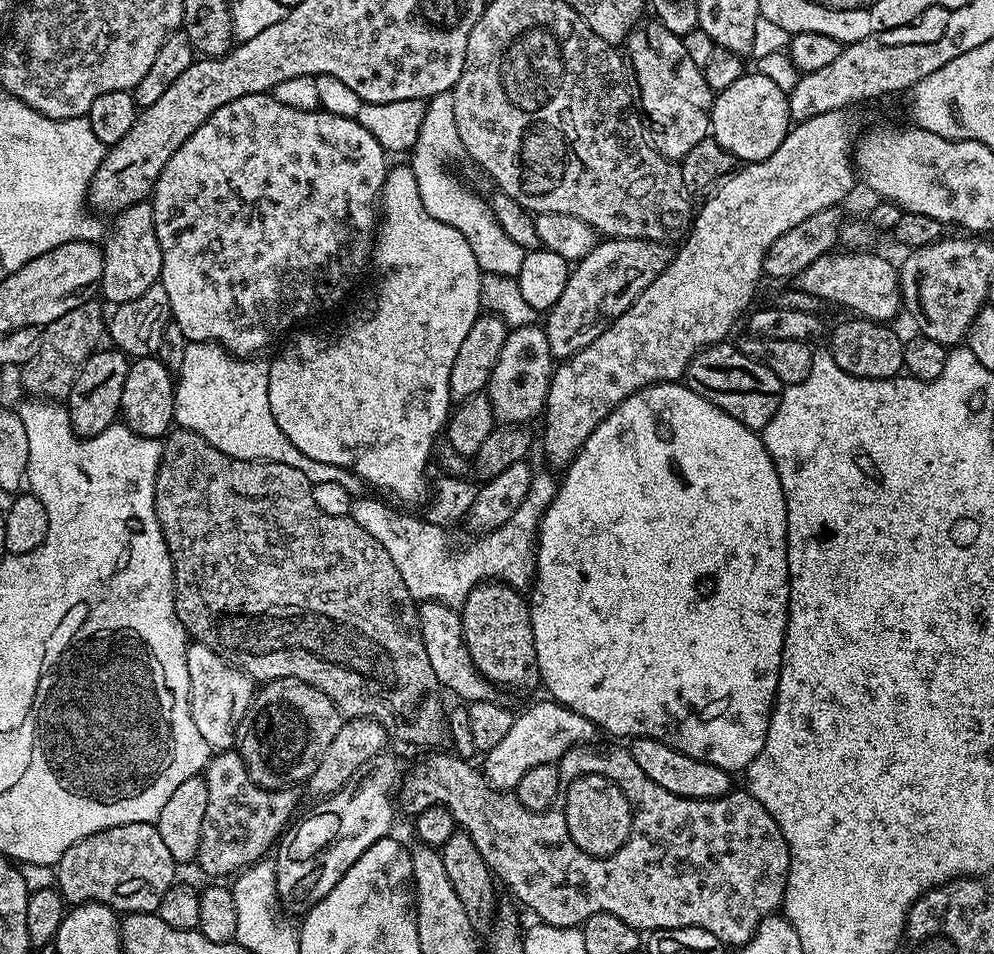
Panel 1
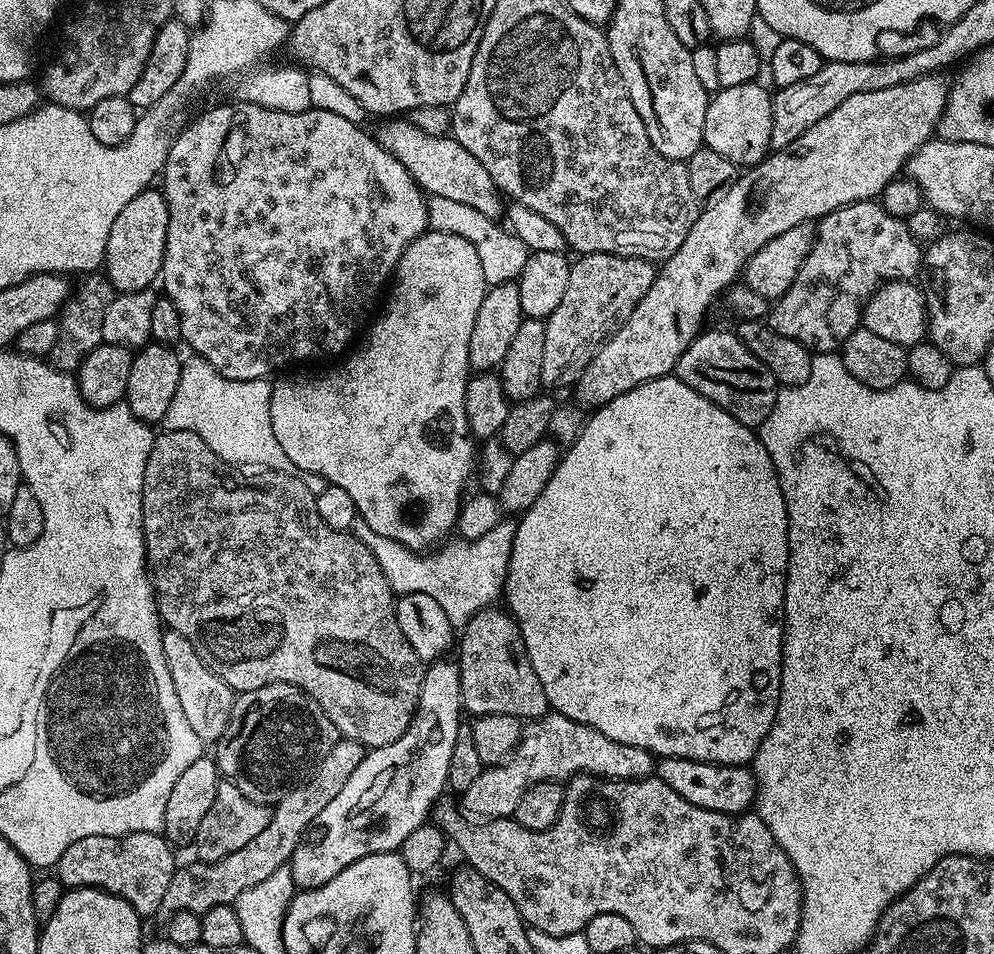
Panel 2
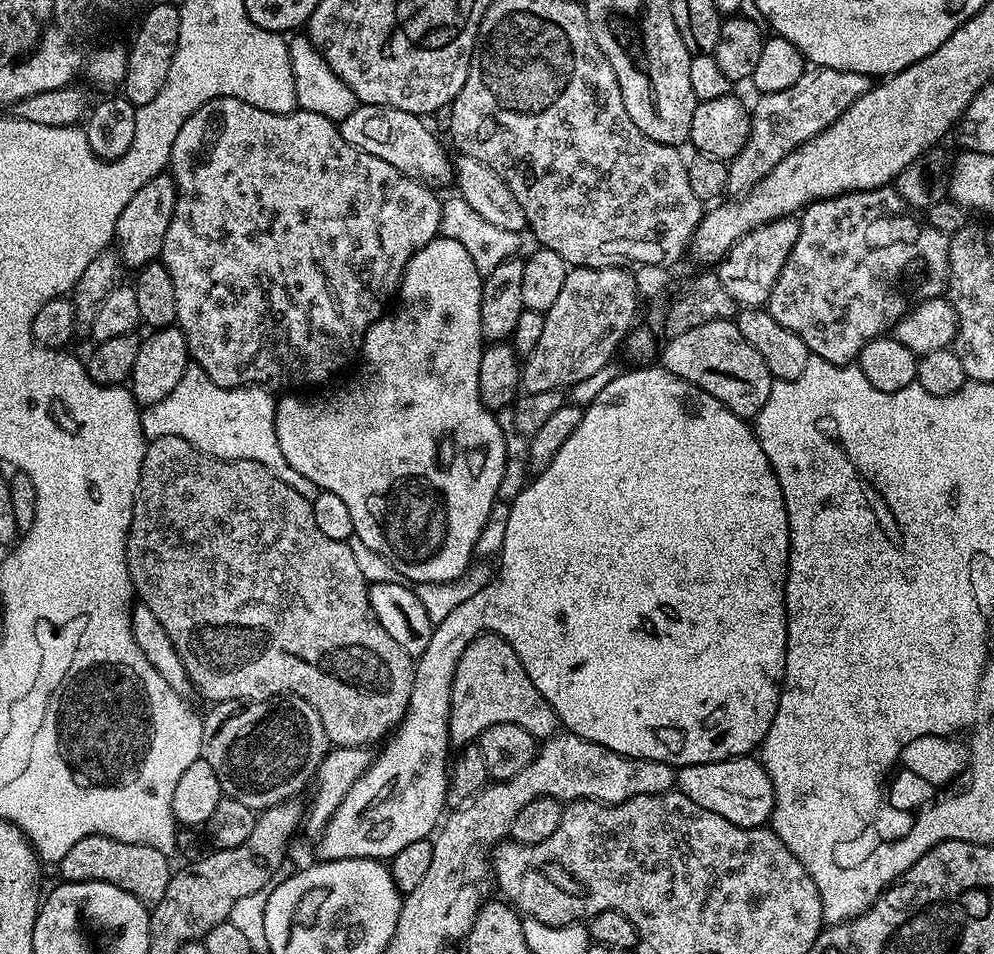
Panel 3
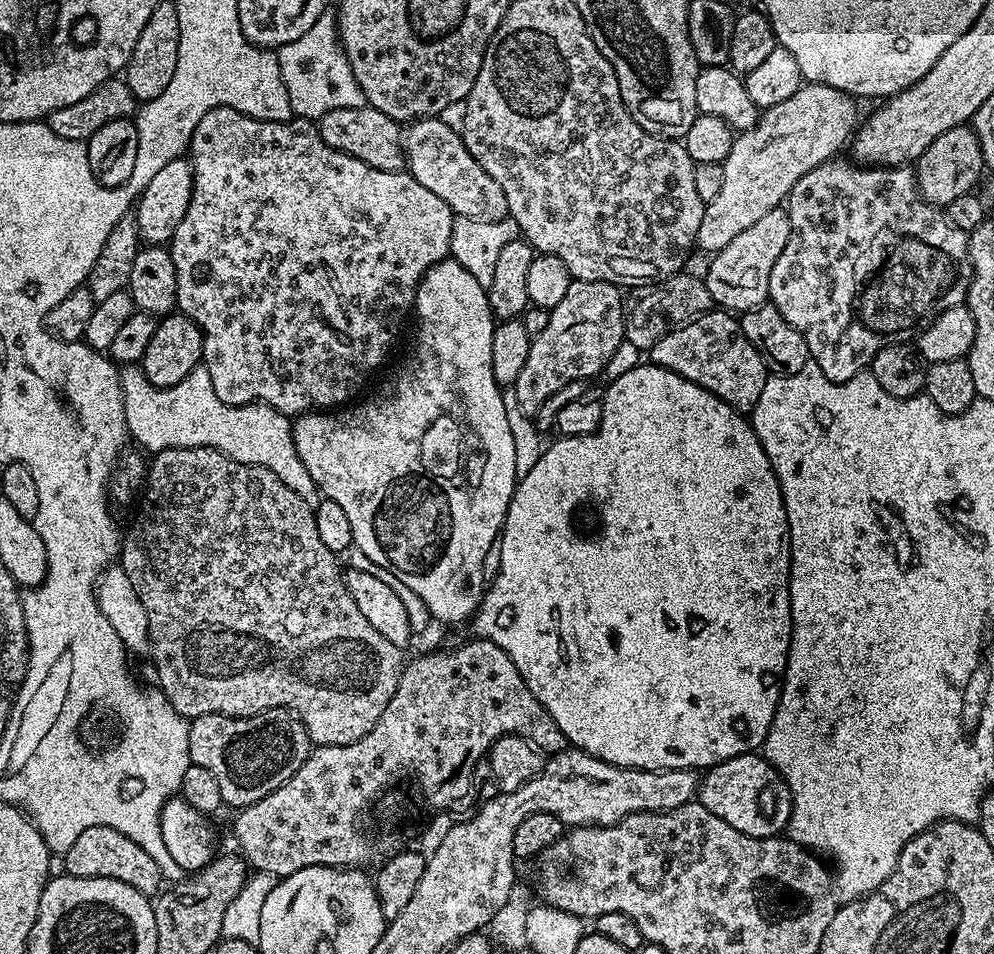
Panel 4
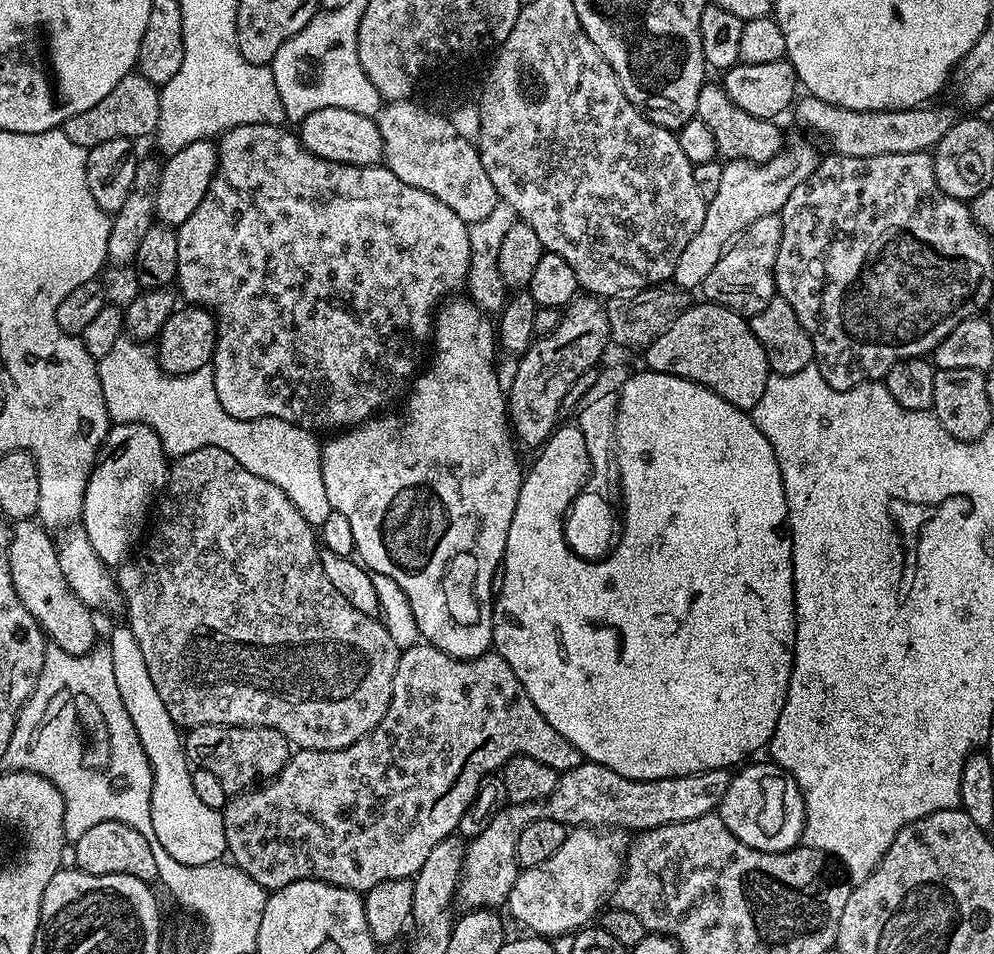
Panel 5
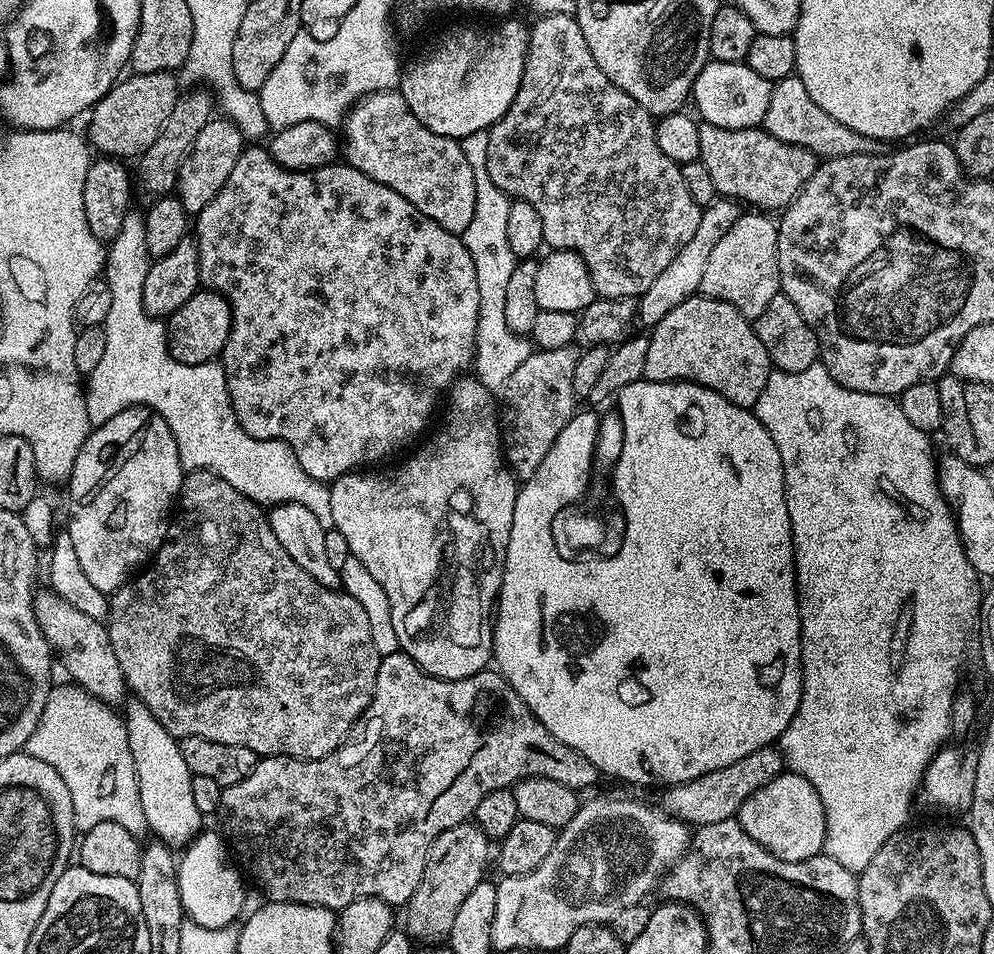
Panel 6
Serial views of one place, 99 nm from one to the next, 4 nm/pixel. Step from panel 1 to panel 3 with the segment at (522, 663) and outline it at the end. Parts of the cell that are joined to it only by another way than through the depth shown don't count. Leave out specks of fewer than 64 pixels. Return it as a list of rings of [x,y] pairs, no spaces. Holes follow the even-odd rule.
[[[485,634],[470,642],[456,663],[448,713],[448,735],[453,745],[467,746],[479,741],[480,735],[490,730],[490,726],[499,724],[522,726],[522,730],[540,742],[558,732],[556,712],[550,702],[538,694],[534,682],[530,682],[518,654],[501,636]]]

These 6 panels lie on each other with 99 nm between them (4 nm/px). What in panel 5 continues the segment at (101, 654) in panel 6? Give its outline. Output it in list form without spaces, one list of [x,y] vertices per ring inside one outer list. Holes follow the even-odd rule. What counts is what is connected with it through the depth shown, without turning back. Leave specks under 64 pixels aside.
[[[35,519],[18,520],[11,525],[12,537],[8,557],[10,558],[10,578],[14,582],[14,590],[30,610],[32,617],[40,623],[45,637],[55,647],[66,650],[66,654],[85,656],[97,647],[96,620],[93,609],[87,608],[70,589],[62,574],[62,566],[58,566],[58,544],[53,533]]]

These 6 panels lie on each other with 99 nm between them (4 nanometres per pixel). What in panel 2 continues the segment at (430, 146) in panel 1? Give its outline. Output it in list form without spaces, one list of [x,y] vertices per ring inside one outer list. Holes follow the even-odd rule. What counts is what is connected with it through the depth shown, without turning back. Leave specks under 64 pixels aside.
[[[438,196],[428,200],[428,222],[431,231],[458,234],[458,238],[466,238],[466,242],[470,242],[470,246],[478,250],[478,262],[482,262],[482,278],[485,285],[519,281],[522,266],[526,266],[530,253],[526,242],[522,242],[522,238],[515,236],[507,227],[486,218],[486,214],[478,214],[474,206],[462,206],[462,202],[453,202],[451,198]]]

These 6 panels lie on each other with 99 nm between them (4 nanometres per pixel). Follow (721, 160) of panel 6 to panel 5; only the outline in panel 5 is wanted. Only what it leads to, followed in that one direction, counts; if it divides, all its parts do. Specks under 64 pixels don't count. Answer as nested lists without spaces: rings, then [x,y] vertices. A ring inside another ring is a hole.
[[[706,82],[702,86],[698,94],[696,116],[706,122],[706,126],[710,126],[717,153],[728,162],[749,160],[752,164],[765,164],[770,158],[779,156],[786,144],[786,140],[780,137],[779,123],[776,120],[763,120],[754,118],[754,114],[746,114],[746,110],[734,106],[734,102],[724,93],[719,83]]]

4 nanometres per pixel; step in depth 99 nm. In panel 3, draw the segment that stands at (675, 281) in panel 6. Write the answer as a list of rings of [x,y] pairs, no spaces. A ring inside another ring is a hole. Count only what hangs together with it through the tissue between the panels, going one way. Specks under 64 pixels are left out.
[[[812,66],[804,71],[798,82],[794,82],[794,86],[790,86],[790,90],[763,93],[756,108],[754,104],[750,112],[752,130],[746,146],[728,164],[727,191],[743,194],[754,187],[796,148],[801,148],[840,119],[844,111],[854,106],[854,102],[872,87],[871,76]]]

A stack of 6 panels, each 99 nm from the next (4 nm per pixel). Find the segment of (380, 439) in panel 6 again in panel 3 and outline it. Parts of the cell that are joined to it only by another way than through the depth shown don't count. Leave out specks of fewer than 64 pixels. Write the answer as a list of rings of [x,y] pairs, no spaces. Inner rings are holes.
[[[221,96],[219,100],[211,100],[209,104],[200,107],[190,118],[186,118],[186,122],[182,122],[182,130],[178,130],[178,138],[174,140],[170,175],[176,181],[176,205],[170,222],[170,230],[166,230],[166,238],[162,242],[159,259],[166,266],[166,270],[170,270],[170,282],[174,282],[174,294],[178,297],[176,324],[184,331],[184,337],[188,343],[189,357],[194,361],[195,367],[202,369],[215,384],[223,388],[259,386],[269,390],[277,390],[276,388],[284,388],[280,390],[304,390],[300,388],[306,387],[307,384],[324,384],[327,380],[334,379],[355,356],[357,359],[361,355],[364,339],[370,330],[370,326],[374,326],[374,322],[389,311],[390,305],[388,303],[391,300],[393,303],[400,287],[400,280],[404,276],[402,265],[408,264],[410,258],[414,258],[414,254],[418,250],[422,250],[430,241],[441,235],[440,205],[442,200],[441,197],[436,197],[439,195],[433,189],[426,184],[421,184],[419,180],[412,180],[406,174],[394,170],[394,166],[390,166],[390,162],[382,162],[382,158],[374,158],[374,154],[358,151],[353,144],[346,142],[346,138],[342,138],[337,121],[322,118],[322,114],[314,114],[313,112],[297,110],[283,116],[282,114],[270,114],[266,110],[258,110],[258,106],[247,104],[245,100],[236,100],[233,96]]]

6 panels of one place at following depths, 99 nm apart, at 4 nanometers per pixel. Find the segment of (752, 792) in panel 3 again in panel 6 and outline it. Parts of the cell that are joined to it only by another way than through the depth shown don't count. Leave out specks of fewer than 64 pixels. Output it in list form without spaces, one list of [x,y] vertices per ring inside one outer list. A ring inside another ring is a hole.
[[[784,770],[761,785],[740,806],[738,819],[742,830],[782,862],[802,862],[821,855],[826,832],[824,807],[810,782]]]

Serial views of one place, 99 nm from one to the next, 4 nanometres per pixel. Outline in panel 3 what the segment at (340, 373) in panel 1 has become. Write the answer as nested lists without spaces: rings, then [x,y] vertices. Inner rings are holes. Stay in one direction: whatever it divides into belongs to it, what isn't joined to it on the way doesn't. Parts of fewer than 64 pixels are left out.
[[[443,234],[430,241],[422,250],[418,250],[414,258],[410,258],[410,262],[403,265],[403,269],[404,276],[398,289],[400,309],[397,312],[389,311],[376,320],[374,326],[370,326],[364,339],[364,365],[361,366],[360,373],[349,382],[348,388],[342,389],[337,396],[332,396],[329,400],[324,396],[303,400],[300,397],[303,395],[300,394],[281,395],[276,402],[276,433],[278,446],[282,446],[282,458],[286,458],[286,462],[290,462],[290,466],[294,466],[298,474],[302,474],[302,478],[310,478],[310,482],[314,482],[314,486],[318,486],[321,492],[338,494],[342,502],[346,502],[355,539],[374,550],[374,554],[384,559],[405,581],[418,586],[451,584],[453,580],[460,579],[473,563],[475,544],[490,518],[491,508],[498,503],[499,486],[507,465],[505,429],[497,420],[497,413],[484,405],[479,390],[478,365],[482,363],[482,354],[486,347],[480,313],[484,281],[480,271],[474,266],[474,258],[466,254],[466,246],[462,246],[462,242],[454,242],[454,238],[446,238]]]

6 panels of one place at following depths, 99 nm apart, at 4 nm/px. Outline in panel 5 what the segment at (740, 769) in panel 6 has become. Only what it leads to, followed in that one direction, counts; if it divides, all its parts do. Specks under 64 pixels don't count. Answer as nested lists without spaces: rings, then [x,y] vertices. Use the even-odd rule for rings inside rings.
[[[581,762],[569,772],[557,775],[554,790],[545,800],[535,800],[529,804],[513,804],[499,808],[490,818],[486,830],[482,830],[477,836],[467,841],[464,849],[464,870],[460,874],[460,885],[456,888],[455,899],[465,905],[465,909],[491,908],[499,909],[507,905],[508,895],[516,881],[518,865],[516,862],[516,847],[518,846],[518,834],[530,826],[530,822],[550,818],[554,822],[562,822],[566,826],[587,826],[597,830],[643,830],[657,828],[674,822],[686,822],[690,818],[702,818],[715,813],[719,809],[722,798],[730,786],[733,773],[727,768],[715,768],[705,772],[695,772],[685,776],[674,778],[662,778],[661,780],[631,780],[622,778],[622,774],[614,774],[601,764]]]

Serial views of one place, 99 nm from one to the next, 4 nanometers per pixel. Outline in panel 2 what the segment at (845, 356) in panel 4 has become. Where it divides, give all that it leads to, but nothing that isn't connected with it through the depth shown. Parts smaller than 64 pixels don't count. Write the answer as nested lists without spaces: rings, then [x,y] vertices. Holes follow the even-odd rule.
[[[859,200],[853,204],[847,204],[838,210],[834,210],[830,214],[820,217],[814,228],[812,248],[808,252],[808,256],[804,259],[804,265],[798,270],[798,274],[794,278],[790,290],[786,290],[786,294],[782,294],[780,299],[771,305],[770,311],[766,317],[766,323],[768,323],[768,325],[770,325],[778,334],[782,334],[786,338],[794,338],[794,342],[798,342],[803,348],[807,348],[813,353],[835,353],[837,350],[843,348],[846,338],[850,338],[850,334],[854,334],[854,330],[861,327],[864,301],[867,300],[868,297],[873,296],[881,284],[889,280],[912,280],[913,277],[915,277],[915,272],[917,275],[917,273],[921,271],[921,268],[922,246],[914,238],[914,234],[910,234],[910,230],[905,221],[899,220],[894,214],[890,214],[876,200]]]

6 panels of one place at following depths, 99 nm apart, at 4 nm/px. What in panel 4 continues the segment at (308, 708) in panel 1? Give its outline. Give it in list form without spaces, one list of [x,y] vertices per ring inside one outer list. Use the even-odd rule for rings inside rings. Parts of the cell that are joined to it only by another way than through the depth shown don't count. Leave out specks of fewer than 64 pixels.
[[[271,708],[253,716],[223,716],[222,714],[202,714],[191,717],[188,725],[188,741],[190,742],[190,758],[192,763],[210,770],[218,781],[218,791],[222,793],[224,804],[239,810],[266,798],[274,790],[278,790],[306,762],[314,745],[306,726],[300,717],[286,708]]]

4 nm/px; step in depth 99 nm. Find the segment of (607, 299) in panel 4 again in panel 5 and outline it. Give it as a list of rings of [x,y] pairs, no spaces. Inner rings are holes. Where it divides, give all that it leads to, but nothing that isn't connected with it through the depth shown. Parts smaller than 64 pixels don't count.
[[[577,298],[563,309],[558,326],[550,334],[539,337],[528,351],[519,357],[520,365],[512,376],[512,389],[506,392],[510,428],[515,439],[529,444],[533,450],[545,444],[558,427],[556,419],[562,416],[562,398],[578,382],[586,370],[601,363],[604,347],[609,347],[605,305],[596,298]]]

